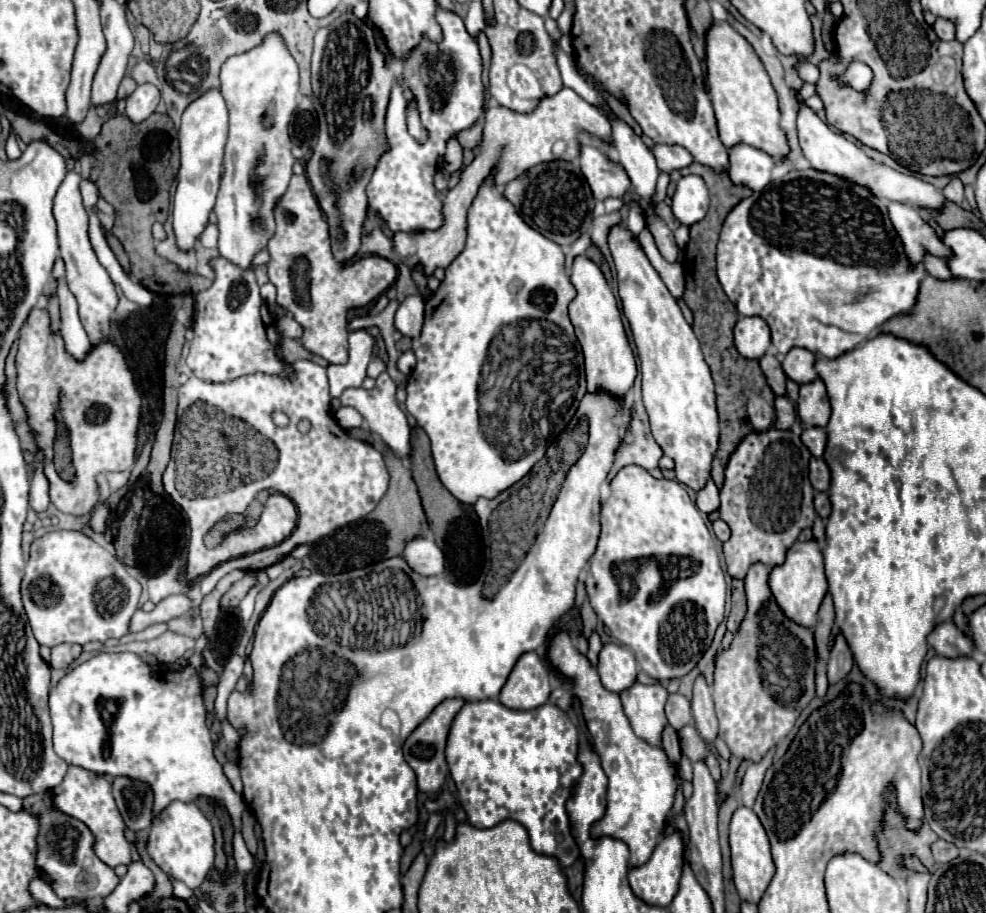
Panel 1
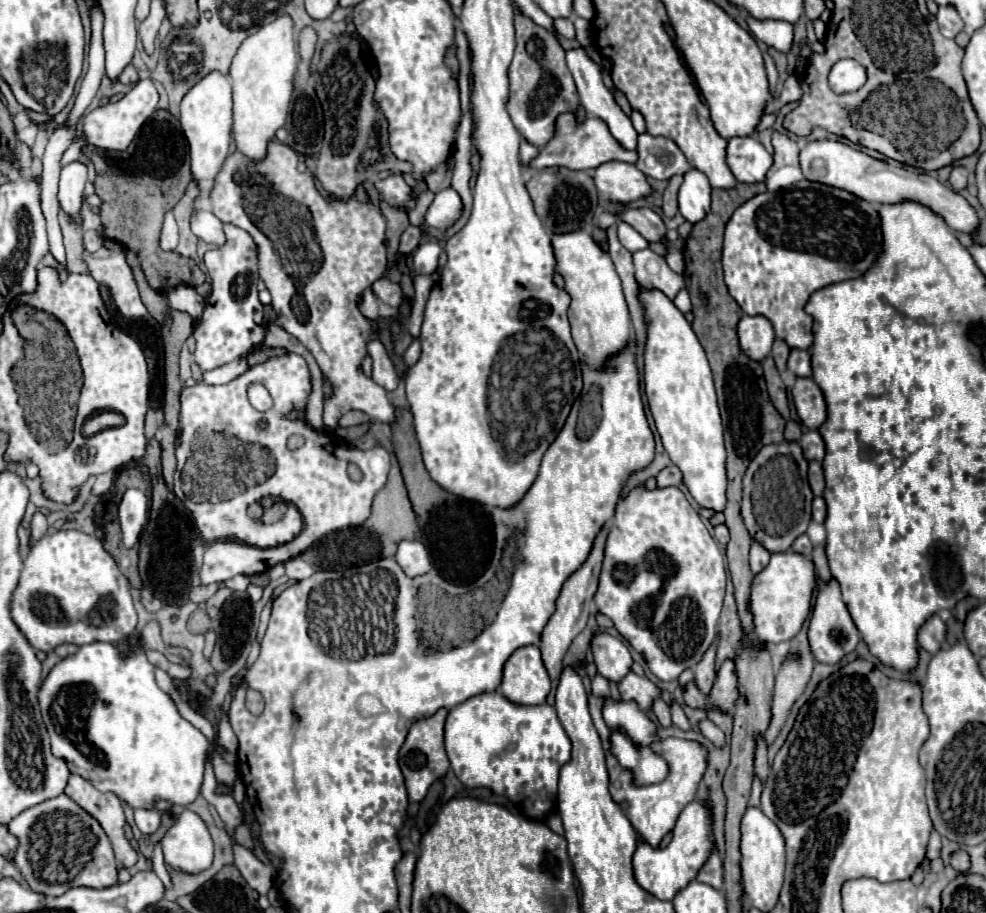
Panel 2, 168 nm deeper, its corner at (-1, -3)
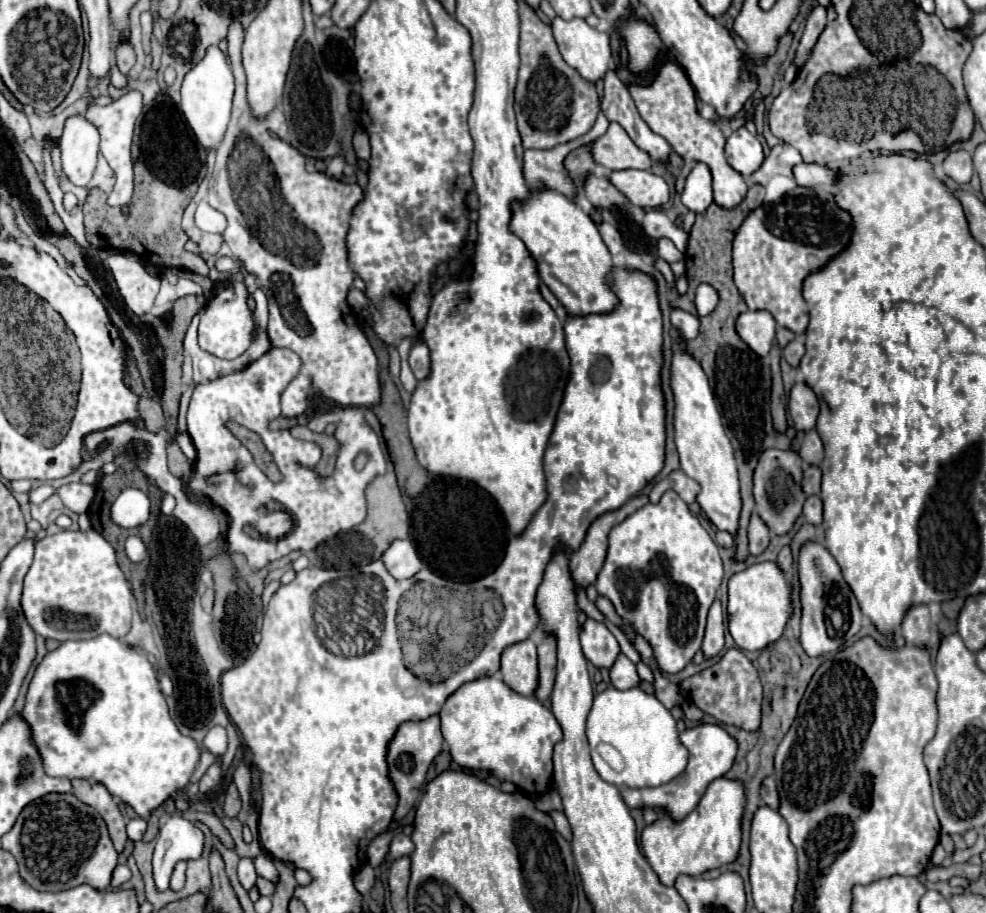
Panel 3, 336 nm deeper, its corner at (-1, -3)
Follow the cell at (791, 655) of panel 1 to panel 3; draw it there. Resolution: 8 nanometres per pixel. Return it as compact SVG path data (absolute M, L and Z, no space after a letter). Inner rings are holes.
M752 514L750 526L748 526L748 542L750 542L750 554L752 556L760 556L768 544L770 544L770 532L766 528L766 524L760 520L760 516Z

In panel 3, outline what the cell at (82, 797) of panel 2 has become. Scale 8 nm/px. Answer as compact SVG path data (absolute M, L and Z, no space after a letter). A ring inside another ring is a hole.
M72 780L72 788L74 788L74 796L80 802L96 808L96 812L104 818L116 852L122 852L124 844L128 840L126 822L124 822L124 818L120 814L118 804L110 796L110 792L102 784L98 784L94 780Z

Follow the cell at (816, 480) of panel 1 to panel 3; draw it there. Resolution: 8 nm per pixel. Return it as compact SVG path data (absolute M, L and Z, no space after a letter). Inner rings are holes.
M806 466L806 468L804 468L802 488L804 488L806 496L820 494L820 468L818 468L818 466Z

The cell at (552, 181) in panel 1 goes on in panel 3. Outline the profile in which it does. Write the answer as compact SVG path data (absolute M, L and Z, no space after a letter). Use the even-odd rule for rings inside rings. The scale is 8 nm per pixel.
M580 146L576 150L572 150L566 158L564 158L564 168L568 172L568 176L574 180L576 186L582 186L586 176L590 176L596 168L592 156L590 156L590 148L588 146Z

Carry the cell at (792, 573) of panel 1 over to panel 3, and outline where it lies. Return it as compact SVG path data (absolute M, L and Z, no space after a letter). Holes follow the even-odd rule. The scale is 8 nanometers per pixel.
M758 562L728 582L728 628L742 650L762 650L776 642L792 618L792 586L776 562Z

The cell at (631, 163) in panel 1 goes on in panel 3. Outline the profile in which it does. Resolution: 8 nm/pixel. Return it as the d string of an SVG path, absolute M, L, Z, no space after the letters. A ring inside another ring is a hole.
M582 18L552 20L552 30L560 54L568 66L572 66L584 80L596 84L608 72L610 40L608 34L590 28Z

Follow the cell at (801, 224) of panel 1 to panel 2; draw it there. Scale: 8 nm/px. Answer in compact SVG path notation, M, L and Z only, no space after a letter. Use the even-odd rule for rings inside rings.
M802 180L798 186L792 186L788 190L780 190L780 192L764 192L754 196L752 200L748 200L746 204L742 204L730 218L728 226L726 226L726 236L724 236L724 248L722 248L722 266L724 266L724 282L730 290L730 296L738 302L738 306L750 314L750 316L766 316L772 324L774 324L774 332L776 338L782 338L790 348L810 348L812 346L812 332L810 332L810 316L804 312L804 306L808 302L808 298L812 296L812 292L834 284L834 282L842 282L842 280L850 280L850 278L858 278L862 276L878 258L882 250L882 232L880 232L880 218L878 218L878 208L876 204L870 204L866 200L860 200L856 196L852 196L846 190L840 188L832 188L826 184L818 184L818 182L810 182L810 180Z

